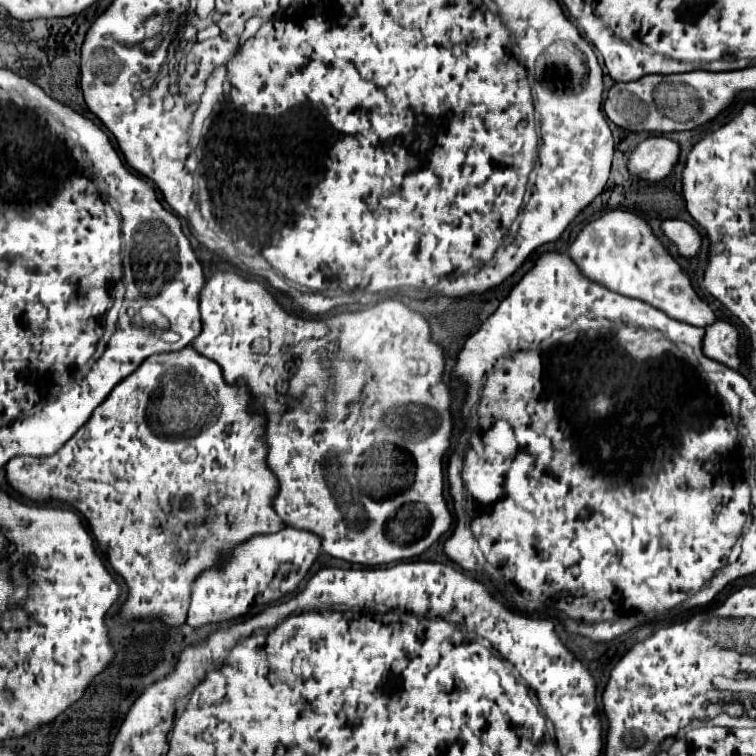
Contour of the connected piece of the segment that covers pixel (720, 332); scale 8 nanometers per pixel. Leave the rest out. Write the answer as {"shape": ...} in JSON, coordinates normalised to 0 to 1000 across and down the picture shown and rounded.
{"shape":[[[948,425],[933,435],[930,467],[967,488],[978,488],[978,440],[970,430]]]}

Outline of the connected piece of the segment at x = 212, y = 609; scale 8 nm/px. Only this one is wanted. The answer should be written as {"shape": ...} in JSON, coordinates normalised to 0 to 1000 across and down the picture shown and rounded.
{"shape":[[[380,697],[358,708],[340,708],[306,729],[298,750],[271,755],[255,771],[247,824],[263,832],[276,824],[300,824],[324,816],[335,800],[356,800],[388,784],[403,766],[425,729],[425,713],[414,705]]]}

